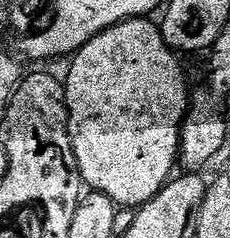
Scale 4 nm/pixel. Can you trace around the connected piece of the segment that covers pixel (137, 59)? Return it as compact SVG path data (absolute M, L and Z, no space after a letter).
M132 17L130 21L124 21L118 25L112 25L107 31L103 31L97 37L93 37L82 49L72 54L68 62L69 74L63 77L65 87L65 106L69 108L69 138L73 144L73 154L77 160L77 169L81 173L82 182L92 192L107 195L118 207L133 205L140 207L145 205L174 176L173 164L179 161L179 148L181 146L181 124L185 122L185 114L189 112L191 104L191 89L185 86L185 73L181 70L178 54L170 49L169 44L163 39L160 28L152 25L152 20L143 17Z

